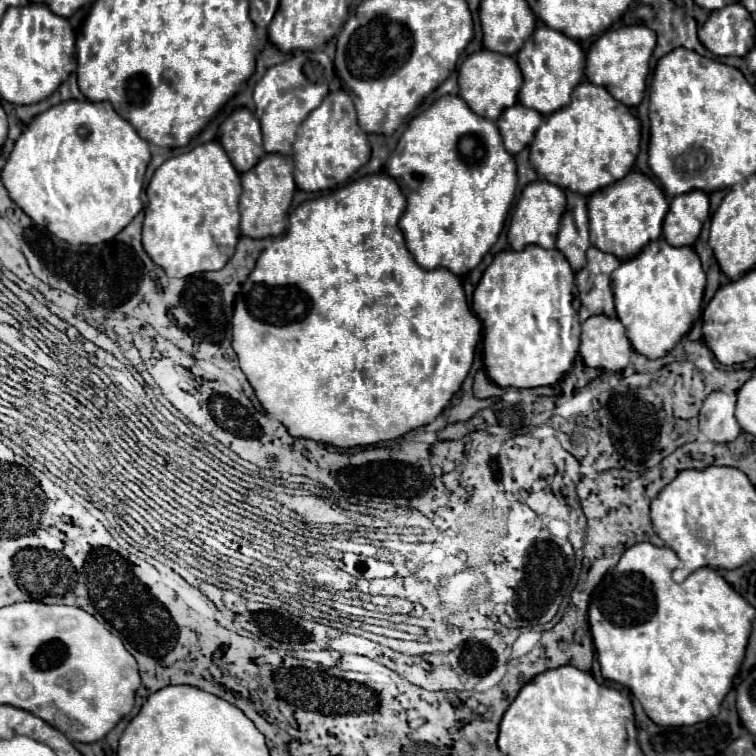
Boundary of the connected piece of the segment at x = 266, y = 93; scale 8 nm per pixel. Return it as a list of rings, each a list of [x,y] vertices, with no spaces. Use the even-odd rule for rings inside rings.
[[[296,52],[288,62],[268,68],[254,88],[256,118],[262,126],[266,152],[292,154],[292,144],[300,122],[310,114],[310,110],[318,108],[322,98],[328,94],[328,84],[334,76],[332,60],[324,52],[314,52],[312,58],[308,56],[310,54],[306,52]]]

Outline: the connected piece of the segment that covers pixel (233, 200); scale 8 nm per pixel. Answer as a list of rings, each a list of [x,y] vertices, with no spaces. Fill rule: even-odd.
[[[212,140],[184,152],[180,156],[168,158],[152,176],[146,196],[146,218],[142,226],[142,244],[146,254],[164,268],[164,272],[172,278],[186,278],[198,272],[220,270],[234,254],[236,242],[240,238],[240,214],[238,214],[238,198],[242,192],[241,175],[234,170],[232,162],[226,158],[222,146]]]

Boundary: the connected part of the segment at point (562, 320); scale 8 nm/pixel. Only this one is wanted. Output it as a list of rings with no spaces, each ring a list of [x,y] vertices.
[[[526,246],[524,250],[516,252],[516,250],[502,250],[494,256],[492,264],[486,268],[486,272],[482,274],[476,290],[474,290],[474,296],[472,296],[472,308],[476,312],[476,316],[480,318],[483,328],[483,361],[484,370],[492,382],[496,382],[498,386],[502,388],[508,388],[508,386],[514,386],[514,388],[536,388],[536,386],[548,386],[548,384],[554,384],[558,382],[574,364],[574,358],[576,358],[576,352],[578,352],[580,344],[581,334],[581,321],[578,315],[578,310],[574,306],[576,302],[576,284],[574,284],[574,272],[568,264],[568,260],[564,258],[564,254],[560,250],[544,250],[540,246]]]

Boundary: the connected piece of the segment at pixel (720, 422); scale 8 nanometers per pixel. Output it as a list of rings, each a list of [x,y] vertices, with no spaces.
[[[712,392],[700,408],[700,432],[710,442],[732,442],[742,428],[734,418],[736,392]]]

